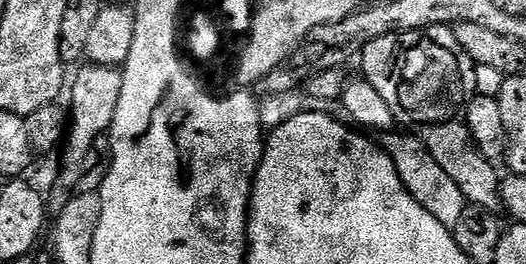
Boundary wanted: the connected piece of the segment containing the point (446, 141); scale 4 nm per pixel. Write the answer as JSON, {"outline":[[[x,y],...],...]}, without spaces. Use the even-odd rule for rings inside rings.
{"outline":[[[394,35],[379,37],[377,41],[372,41],[372,45],[362,50],[360,64],[362,63],[363,72],[361,71],[361,74],[366,82],[372,85],[372,89],[376,89],[376,93],[380,93],[380,97],[384,97],[384,101],[388,101],[388,109],[392,109],[395,120],[422,140],[426,150],[436,158],[440,169],[443,169],[444,173],[459,186],[469,204],[486,210],[499,210],[501,208],[500,175],[496,173],[497,166],[491,160],[484,158],[474,144],[474,139],[465,122],[467,103],[458,103],[458,107],[450,107],[450,111],[446,111],[450,119],[438,119],[438,127],[434,127],[434,123],[430,123],[430,127],[422,127],[422,123],[413,123],[410,126],[410,119],[406,119],[410,111],[402,107],[402,95],[398,95],[396,77],[384,77],[384,61],[386,61],[386,73],[392,73],[392,67],[388,67],[390,65],[388,57],[392,57],[392,51],[394,51]]]}

